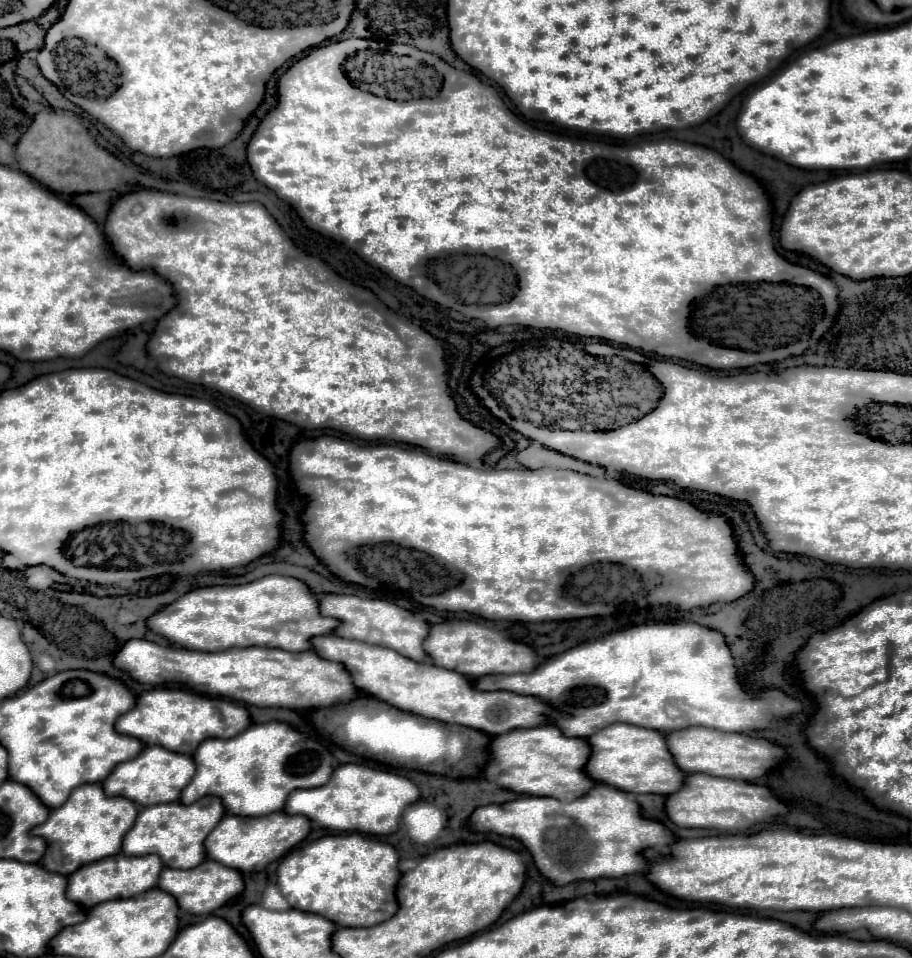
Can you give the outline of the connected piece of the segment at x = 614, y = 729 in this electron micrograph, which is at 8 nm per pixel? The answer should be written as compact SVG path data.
M614 723L592 737L588 737L592 747L592 757L586 765L586 771L592 779L600 783L614 785L628 793L662 793L670 795L684 787L684 779L688 773L680 771L676 763L672 763L672 755L668 755L668 743L664 743L664 733L656 729L646 729L630 723Z

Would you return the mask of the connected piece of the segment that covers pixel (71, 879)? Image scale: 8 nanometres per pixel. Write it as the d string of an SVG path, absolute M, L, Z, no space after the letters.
M114 855L102 861L90 863L76 873L68 875L68 899L78 903L82 909L92 909L96 903L104 903L110 899L128 899L138 893L144 893L156 887L156 879L160 879L160 871L164 863L160 863L158 855L144 855L144 857L128 857L128 855Z

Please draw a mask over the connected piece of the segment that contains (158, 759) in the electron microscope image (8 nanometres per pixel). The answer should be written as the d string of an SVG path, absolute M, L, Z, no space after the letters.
M160 745L144 747L144 751L126 763L120 763L108 779L102 783L106 795L122 795L132 799L140 807L150 807L152 803L174 803L180 799L182 789L190 783L192 771L196 771L196 763L192 763L190 755L168 751Z

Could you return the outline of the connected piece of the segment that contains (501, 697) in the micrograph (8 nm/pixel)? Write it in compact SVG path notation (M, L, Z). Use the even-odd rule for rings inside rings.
M336 635L316 637L312 639L312 643L314 643L314 651L320 657L344 663L344 667L354 679L354 685L360 691L374 695L376 699L386 701L398 709L428 719L474 727L490 735L504 735L514 729L532 729L544 725L548 723L548 715L552 715L552 711L548 711L548 707L544 707L540 699L532 699L530 695L516 695L510 691L476 691L476 687L472 687L470 677L458 671L436 667L430 661L416 663L396 653L394 649L340 639Z

